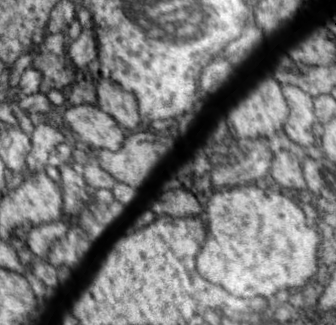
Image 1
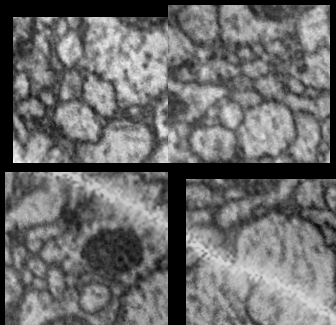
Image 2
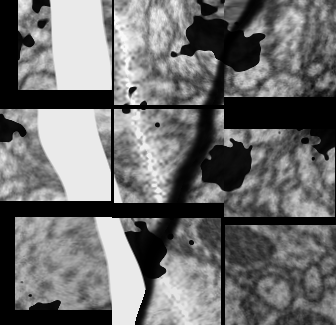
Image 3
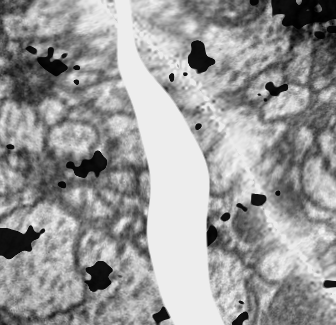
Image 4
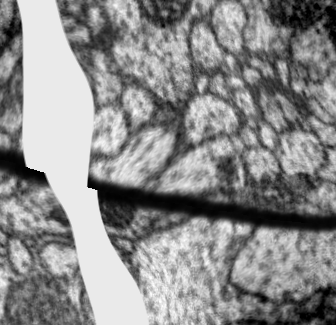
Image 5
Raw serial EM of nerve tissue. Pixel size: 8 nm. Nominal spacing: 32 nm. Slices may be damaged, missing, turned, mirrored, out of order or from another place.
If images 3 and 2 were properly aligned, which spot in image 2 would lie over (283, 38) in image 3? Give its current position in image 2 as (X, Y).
(74, 65)

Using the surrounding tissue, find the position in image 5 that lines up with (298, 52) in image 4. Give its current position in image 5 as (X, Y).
(106, 62)

